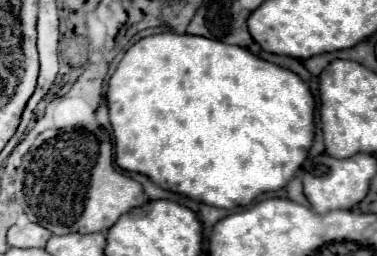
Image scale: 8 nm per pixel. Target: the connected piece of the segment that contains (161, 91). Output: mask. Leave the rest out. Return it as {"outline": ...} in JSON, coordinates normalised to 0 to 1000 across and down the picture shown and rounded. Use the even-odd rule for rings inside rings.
{"outline":[[[430,125],[366,156],[302,273],[281,398],[308,555],[308,641],[324,664],[387,680],[435,742],[573,813],[653,805],[695,750],[759,727],[833,539],[833,383],[790,289],[706,242],[653,188],[541,141]]]}

